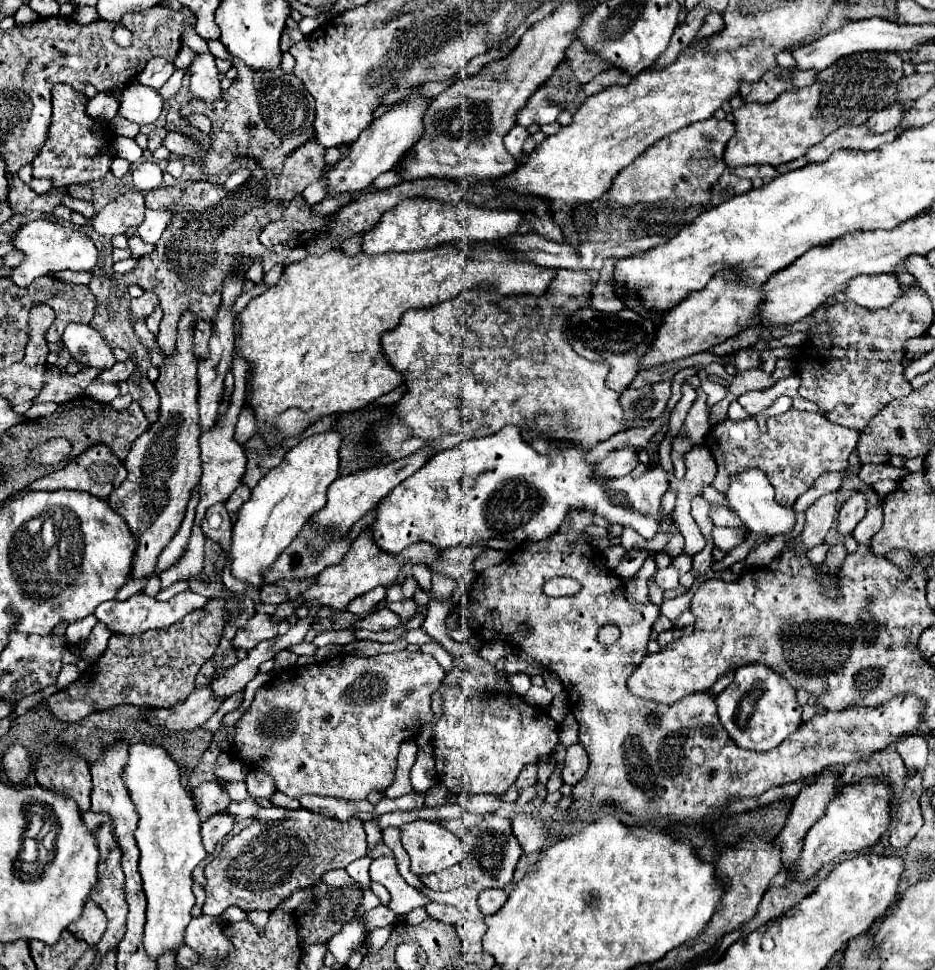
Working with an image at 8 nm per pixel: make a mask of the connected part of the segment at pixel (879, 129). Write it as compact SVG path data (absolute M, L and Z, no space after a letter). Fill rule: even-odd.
M893 103L893 105L889 105L889 107L885 107L885 109L877 111L877 113L873 113L867 119L865 125L869 127L871 133L879 135L879 133L887 133L893 127L897 127L899 121L901 121L901 117L903 117L903 107L899 103Z

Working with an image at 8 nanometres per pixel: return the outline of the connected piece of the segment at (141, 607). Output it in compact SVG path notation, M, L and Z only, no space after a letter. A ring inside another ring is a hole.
M191 589L171 597L169 601L157 601L153 597L147 597L145 593L139 593L139 595L133 595L125 601L105 601L97 607L95 611L95 617L105 623L109 627L111 633L121 633L121 635L141 635L149 629L161 629L161 627L169 627L173 623L177 623L181 617L185 617L187 613L195 611L195 609L201 609L205 607L205 603L209 601L209 597L203 597L203 595L197 595L193 593Z

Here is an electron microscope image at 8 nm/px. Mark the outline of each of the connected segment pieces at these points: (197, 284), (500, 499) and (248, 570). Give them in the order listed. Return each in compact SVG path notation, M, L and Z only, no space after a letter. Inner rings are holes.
M311 139L285 159L285 167L279 177L273 177L263 169L255 169L247 183L237 191L225 191L223 187L207 181L185 181L177 187L157 189L145 195L147 209L171 209L173 219L155 245L155 251L143 255L131 273L113 273L111 283L117 285L119 297L129 285L149 287L149 291L157 293L163 309L157 343L165 355L169 355L169 351L175 347L177 323L183 311L191 309L197 319L215 317L221 303L223 279L235 269L241 253L249 255L251 259L259 259L263 263L264 273L279 263L287 266L309 256L304 247L271 253L259 243L259 233L269 223L279 221L285 205L301 195L309 183L321 179L325 165L325 147L321 147L316 139Z
M513 425L503 427L491 437L469 439L453 449L433 455L419 471L415 471L415 475L401 481L387 497L379 501L375 521L369 525L373 541L387 553L401 553L413 543L431 543L439 551L457 545L473 545L487 539L529 543L553 535L569 509L589 509L595 515L605 517L609 523L629 525L641 537L653 539L657 527L663 523L661 497L669 489L669 473L661 465L643 465L643 469L633 469L621 479L593 479L593 467L587 465L585 453L587 451L577 447L551 447L547 455L539 455L521 439L521 429ZM463 479L471 481L473 487L467 489Z
M325 431L299 441L291 447L279 467L271 469L251 491L249 501L239 509L233 525L231 573L237 579L261 587L261 571L271 567L279 553L299 535L307 519L325 507L327 487L339 477L339 431Z

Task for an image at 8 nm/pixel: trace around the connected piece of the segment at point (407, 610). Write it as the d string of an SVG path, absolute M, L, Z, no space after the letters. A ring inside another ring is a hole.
M403 599L403 601L399 601L399 603L387 603L387 607L389 607L393 613L397 613L403 623L407 623L407 621L415 615L415 611L417 611L413 599Z

